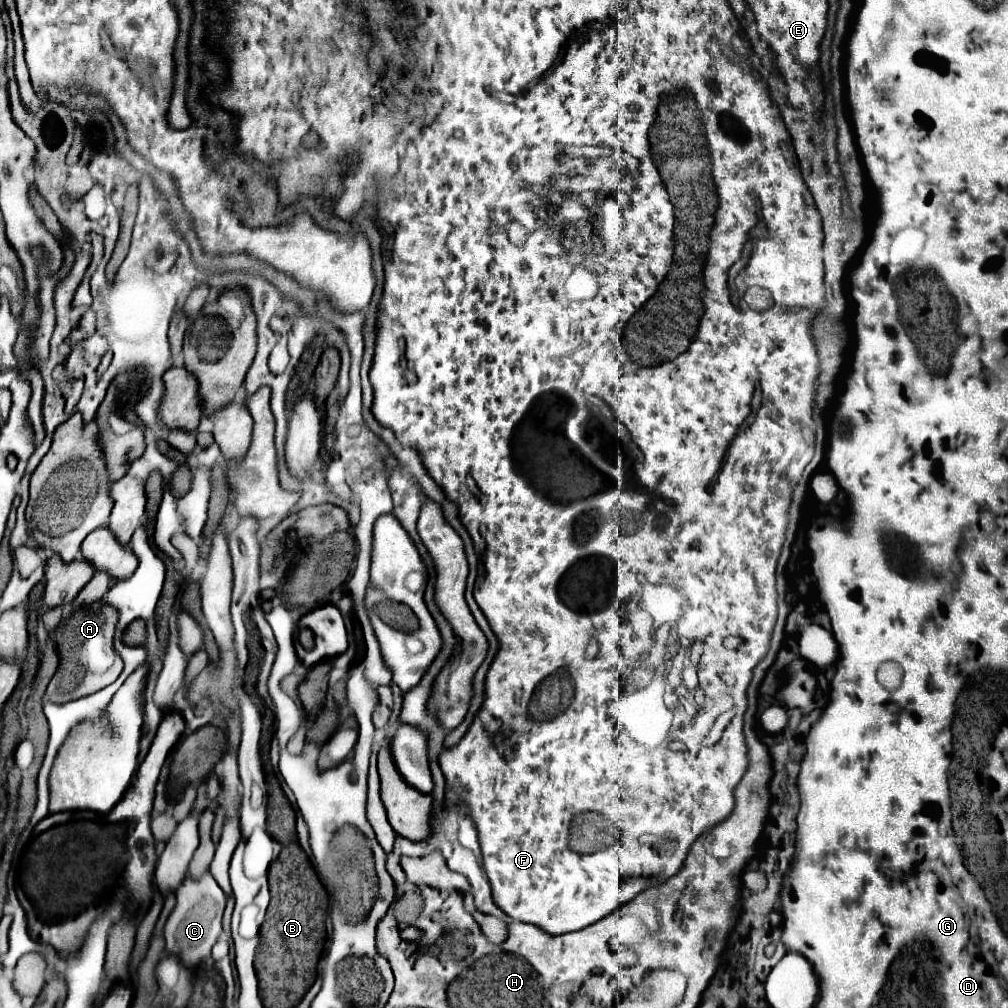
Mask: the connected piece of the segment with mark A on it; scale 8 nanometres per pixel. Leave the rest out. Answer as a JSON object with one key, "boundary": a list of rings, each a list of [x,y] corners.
{"boundary":[[[97,603],[75,609],[65,621],[59,623],[59,627],[53,633],[53,639],[57,643],[59,651],[59,669],[53,675],[47,697],[55,703],[73,701],[85,695],[91,695],[93,691],[99,691],[107,685],[111,685],[123,671],[123,659],[113,649],[113,637],[115,637],[115,625],[119,621],[119,611],[111,605]]]}

